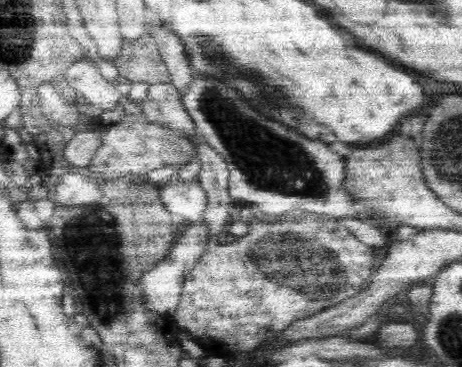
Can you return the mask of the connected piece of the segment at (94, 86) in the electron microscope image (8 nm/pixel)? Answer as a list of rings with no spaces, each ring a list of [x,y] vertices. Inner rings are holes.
[[[89,59],[73,63],[65,71],[65,75],[66,83],[69,83],[78,95],[83,96],[83,101],[103,111],[114,108],[123,92],[122,87],[105,80],[97,64]]]

